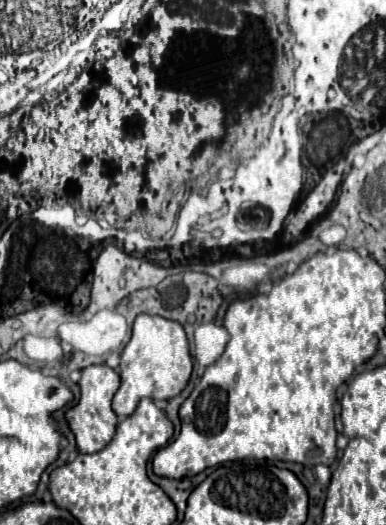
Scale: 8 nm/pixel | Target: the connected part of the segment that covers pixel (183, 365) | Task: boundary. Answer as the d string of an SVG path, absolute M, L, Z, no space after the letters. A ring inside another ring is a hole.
M138 315L132 325L132 339L122 351L120 361L120 389L112 399L112 409L118 419L130 417L142 397L172 399L188 385L192 375L192 357L188 349L188 337L178 321Z

